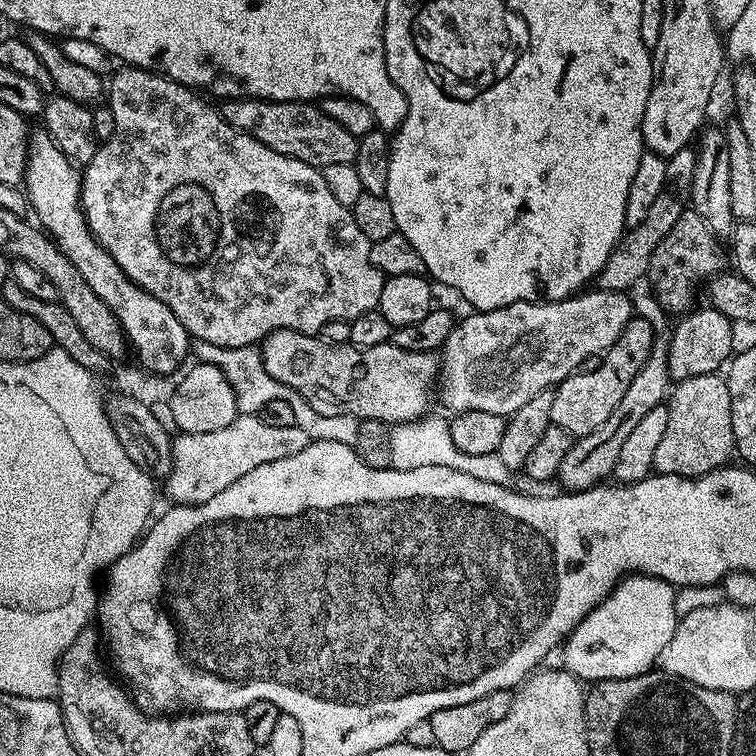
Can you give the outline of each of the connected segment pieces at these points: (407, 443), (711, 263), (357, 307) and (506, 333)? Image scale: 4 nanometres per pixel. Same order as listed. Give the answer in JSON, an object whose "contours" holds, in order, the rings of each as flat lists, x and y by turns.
{"contours":[[[429,415,427,418,407,420,404,424,397,424,392,428,390,451,392,453,393,468,414,470,418,466,450,466,450,470,458,470,462,474,470,474,470,478,482,478,482,482,501,483,500,472,505,467,497,454,462,454,450,436,449,421,439,420]],[[685,210,678,222,674,222,674,230,670,230,670,234,658,242,658,250,654,250,650,258,647,279,652,280,652,288,666,311,684,314,697,303,696,292,692,287,703,276,712,278,725,267,726,252,720,249,719,243,721,241,716,233,694,210]],[[124,66,121,69,121,72,113,71,106,84,106,101,112,111,112,137,97,147,94,158,83,169,80,204,84,208,88,229,95,234,96,241,139,288,154,294,158,302,166,302,166,306,174,310,178,322,186,326,193,341,210,342,223,348,251,348,278,330,320,334,328,322,351,322,362,314,379,309,386,277,370,258,372,241,362,234,362,230,358,230,358,222,354,222,351,208,342,206,342,202,330,194,330,186,326,186,321,169,298,158,278,154,278,150,270,150,270,146,258,142,258,138,250,138,250,134,230,126,230,122,221,116,219,107,211,108,200,97,203,95,187,84,180,84,158,72,149,72,146,68]],[[588,291,559,302,522,300,519,304,495,308,489,312,476,310,471,313,473,316,461,319,444,343,442,371,438,376,440,400,449,408,449,413,486,410,490,414,507,418,526,406,534,394,555,389,567,376,581,371,591,356,599,357,610,346,614,346,624,327,634,318,632,304,627,300,629,297,622,292]]]}

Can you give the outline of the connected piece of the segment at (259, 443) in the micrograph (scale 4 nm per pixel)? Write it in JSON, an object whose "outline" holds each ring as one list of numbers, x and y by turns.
{"outline":[[240,414,234,422,230,422,230,426,222,426,222,430,177,435,172,442,174,467,163,481,164,488,173,505,201,504,214,498,214,494,222,494,226,486,238,482,255,468,298,454,308,443,310,434,299,423,294,426,266,426,259,415]]}

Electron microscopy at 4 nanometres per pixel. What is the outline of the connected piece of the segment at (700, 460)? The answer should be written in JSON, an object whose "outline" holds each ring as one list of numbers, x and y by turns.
{"outline":[[723,375,679,381,666,400,666,431,654,454,653,469,662,476,705,476,733,459,736,443,730,414,730,390]]}

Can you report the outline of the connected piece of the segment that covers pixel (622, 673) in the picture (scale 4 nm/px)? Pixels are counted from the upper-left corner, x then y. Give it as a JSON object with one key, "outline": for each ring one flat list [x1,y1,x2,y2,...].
{"outline":[[656,576,623,577,601,604,584,615,584,621,564,641,563,667,581,682,621,680,653,671,662,650,666,650,666,642,674,638,678,623,676,596,677,589]]}

